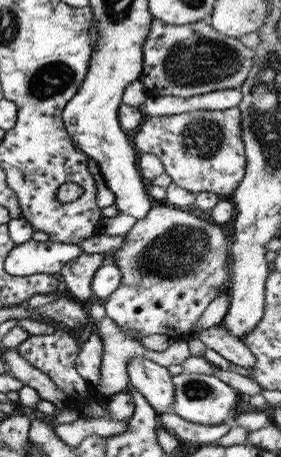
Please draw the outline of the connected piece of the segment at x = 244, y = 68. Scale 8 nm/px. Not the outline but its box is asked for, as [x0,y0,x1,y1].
[138,18,254,98]

